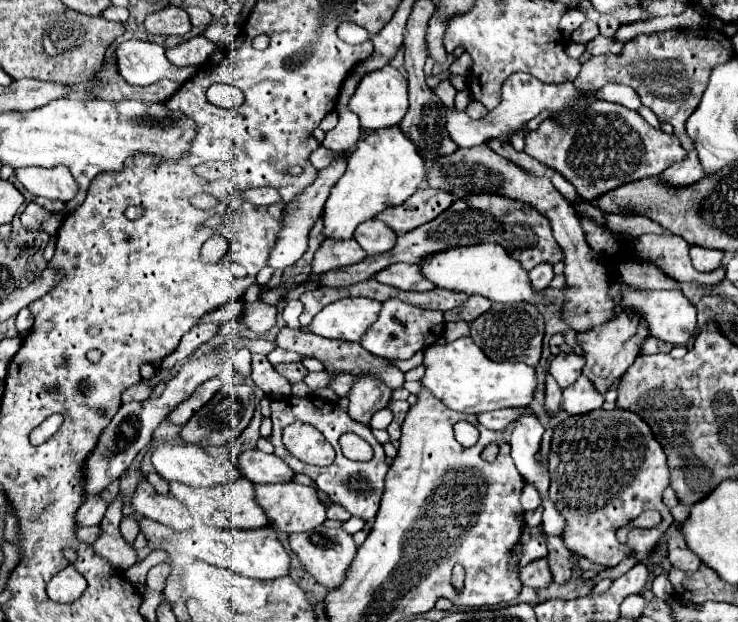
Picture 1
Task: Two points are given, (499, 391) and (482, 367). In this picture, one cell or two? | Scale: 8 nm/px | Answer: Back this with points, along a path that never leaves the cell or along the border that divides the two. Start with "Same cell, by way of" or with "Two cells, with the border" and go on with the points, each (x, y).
Same cell, by way of (487, 391)

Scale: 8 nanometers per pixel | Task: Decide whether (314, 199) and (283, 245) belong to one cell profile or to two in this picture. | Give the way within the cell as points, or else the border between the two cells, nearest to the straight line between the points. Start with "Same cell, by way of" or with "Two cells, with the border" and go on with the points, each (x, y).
Same cell, by way of (300, 223)

